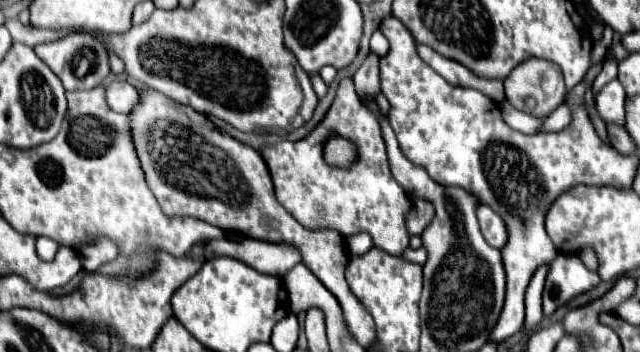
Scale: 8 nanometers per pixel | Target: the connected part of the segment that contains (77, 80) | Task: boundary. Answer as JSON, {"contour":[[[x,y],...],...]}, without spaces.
{"contour":[[[68,35],[64,39],[58,39],[54,43],[42,43],[34,47],[36,55],[58,75],[66,91],[78,91],[78,89],[92,89],[98,87],[108,75],[108,53],[102,49],[100,43],[96,43],[90,35]]]}

